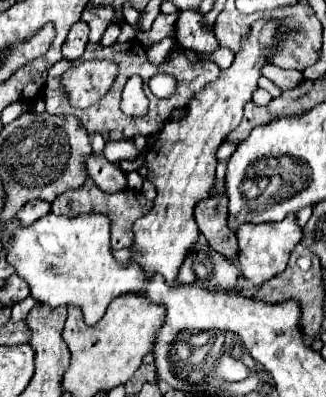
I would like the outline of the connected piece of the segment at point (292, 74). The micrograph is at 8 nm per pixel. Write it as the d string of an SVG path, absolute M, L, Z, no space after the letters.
M267 63L261 69L261 74L272 81L282 91L293 89L304 80L301 71L294 69L285 70L270 63Z

